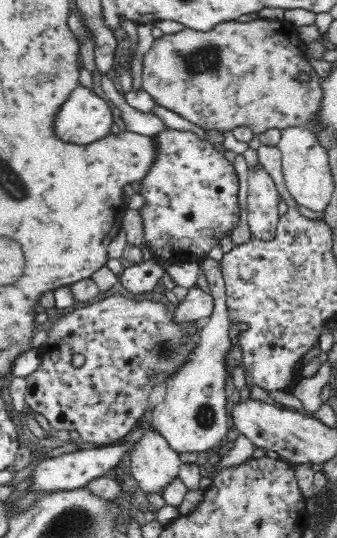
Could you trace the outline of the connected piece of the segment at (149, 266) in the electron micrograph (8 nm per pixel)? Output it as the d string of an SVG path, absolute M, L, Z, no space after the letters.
M154 260L124 268L119 274L123 286L133 293L153 290L157 280L164 277L166 277L166 273Z

